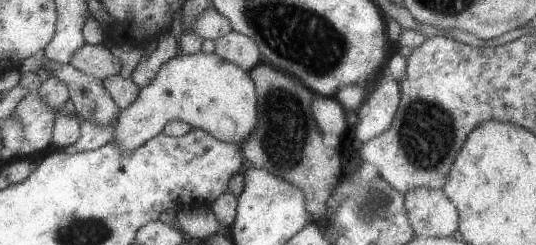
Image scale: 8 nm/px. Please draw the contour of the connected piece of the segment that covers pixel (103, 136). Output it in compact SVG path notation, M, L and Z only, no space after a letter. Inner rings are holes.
M116 118L111 119L106 125L100 125L90 120L83 120L80 123L79 138L64 150L67 153L76 153L99 148L112 140L115 125Z

